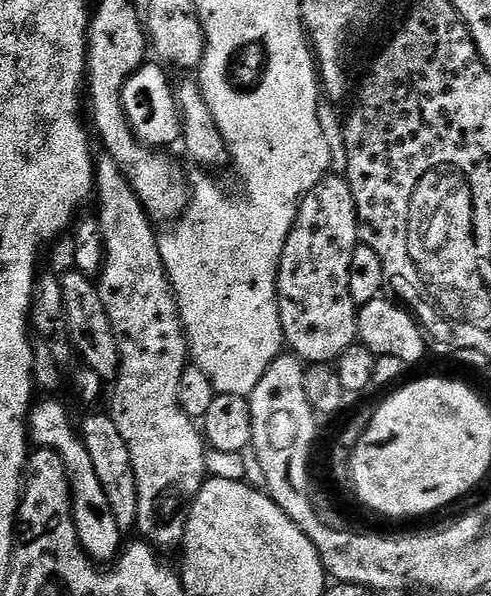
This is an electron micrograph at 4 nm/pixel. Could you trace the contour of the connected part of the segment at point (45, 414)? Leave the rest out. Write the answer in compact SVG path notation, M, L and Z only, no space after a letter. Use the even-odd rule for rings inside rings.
M45 398L45 401L34 403L27 417L27 436L37 448L46 448L57 452L65 467L65 477L69 483L69 497L73 503L73 521L75 534L81 543L82 552L98 565L105 566L122 551L121 539L123 533L119 522L115 522L115 514L111 510L111 501L95 475L95 465L91 463L91 454L80 438L75 420L69 417L69 412L57 401L57 398Z

